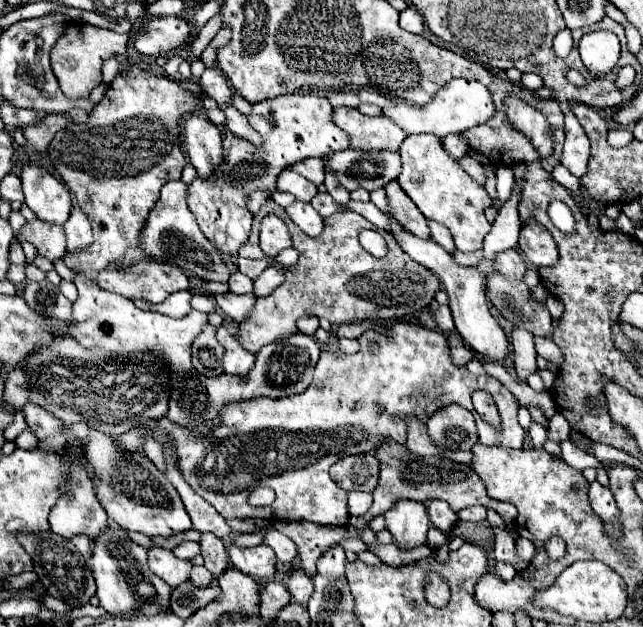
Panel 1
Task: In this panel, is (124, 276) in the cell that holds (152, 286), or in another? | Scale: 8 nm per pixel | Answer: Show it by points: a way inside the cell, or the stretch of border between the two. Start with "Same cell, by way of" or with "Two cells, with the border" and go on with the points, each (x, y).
Same cell, by way of (138, 278)

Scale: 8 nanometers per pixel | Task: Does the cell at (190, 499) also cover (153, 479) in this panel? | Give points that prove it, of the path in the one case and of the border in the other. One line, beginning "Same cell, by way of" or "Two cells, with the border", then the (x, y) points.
Two cells, with the border (165, 473), (167, 480), (171, 482), (180, 494), (180, 499), (183, 501), (188, 515), (191, 517), (192, 528)

